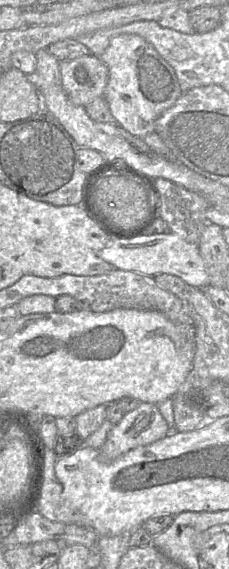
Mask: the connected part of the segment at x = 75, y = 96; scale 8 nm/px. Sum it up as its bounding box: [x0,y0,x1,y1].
[60,53,109,106]

